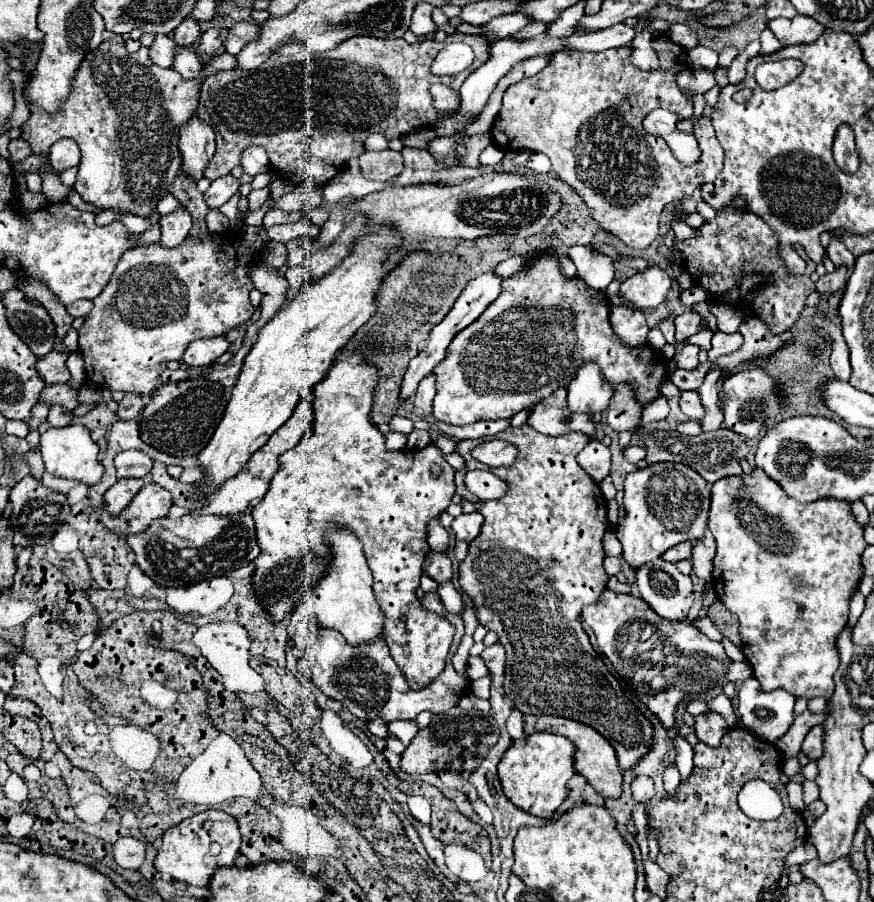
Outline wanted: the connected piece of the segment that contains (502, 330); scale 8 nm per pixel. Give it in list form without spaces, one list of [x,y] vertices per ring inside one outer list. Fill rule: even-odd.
[[[548,250],[538,254],[540,256],[532,258],[526,270],[504,278],[500,296],[480,314],[476,324],[464,328],[464,332],[452,340],[446,358],[434,368],[436,396],[432,414],[436,420],[452,426],[466,426],[478,420],[512,418],[520,410],[532,410],[560,386],[566,388],[572,382],[572,376],[576,376],[576,368],[586,362],[598,364],[614,390],[620,384],[628,384],[642,406],[660,398],[660,386],[668,380],[668,360],[664,360],[662,352],[656,352],[650,344],[622,344],[610,324],[606,294],[592,290],[582,278],[566,278],[560,272],[560,260]]]

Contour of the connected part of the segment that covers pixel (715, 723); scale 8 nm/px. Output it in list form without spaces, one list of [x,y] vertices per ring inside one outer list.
[[[710,712],[710,714],[704,714],[704,716],[696,716],[696,736],[708,744],[708,746],[718,746],[724,732],[728,730],[724,718],[716,712]]]

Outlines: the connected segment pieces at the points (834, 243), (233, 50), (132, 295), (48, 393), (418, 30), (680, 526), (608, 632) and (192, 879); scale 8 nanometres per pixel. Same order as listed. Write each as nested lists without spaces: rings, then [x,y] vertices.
[[[832,238],[828,248],[826,248],[826,254],[830,256],[830,260],[834,262],[834,266],[838,264],[846,264],[850,270],[854,268],[854,254],[848,252],[848,248],[844,248],[844,242],[840,238]]]
[[[236,22],[228,30],[228,38],[224,40],[224,48],[228,54],[238,54],[244,44],[248,44],[254,36],[258,34],[258,24],[248,24],[248,22]]]
[[[224,232],[220,246],[212,244],[212,236],[204,240],[194,240],[188,236],[178,248],[152,244],[124,252],[112,280],[104,286],[104,292],[94,298],[94,308],[86,316],[84,326],[78,330],[78,346],[80,354],[84,356],[90,382],[112,392],[154,392],[160,388],[160,374],[166,370],[166,364],[170,360],[180,360],[190,342],[228,334],[230,328],[246,322],[254,312],[248,300],[248,292],[254,288],[252,280],[248,278],[252,254],[254,252],[244,246],[242,234],[238,232]]]
[[[54,384],[54,386],[46,386],[46,388],[44,388],[44,392],[40,394],[38,402],[48,404],[50,408],[58,404],[58,406],[62,406],[66,412],[72,412],[72,410],[78,406],[76,394],[78,394],[78,390],[76,390],[76,388],[70,388],[68,384]]]
[[[418,4],[418,6],[416,6],[416,12],[414,12],[414,16],[412,16],[412,26],[410,26],[410,30],[412,30],[414,34],[422,36],[422,34],[432,34],[432,32],[436,32],[436,24],[430,20],[432,10],[434,10],[432,4]]]
[[[658,462],[650,464],[644,470],[636,470],[626,476],[624,480],[624,516],[618,520],[616,536],[622,542],[622,558],[632,566],[640,568],[644,562],[662,556],[668,548],[684,542],[684,540],[698,540],[706,532],[710,512],[710,486],[708,482],[696,474],[692,468],[674,462]]]
[[[606,590],[600,596],[598,604],[582,608],[582,620],[592,626],[600,652],[612,662],[616,672],[626,680],[626,684],[638,694],[638,698],[662,720],[662,724],[672,730],[676,726],[676,710],[678,704],[686,696],[700,694],[704,690],[712,690],[716,686],[724,686],[728,682],[728,664],[730,658],[726,656],[720,642],[712,642],[706,638],[690,620],[664,620],[660,618],[642,598],[632,594],[616,594]]]
[[[206,810],[184,822],[168,828],[162,834],[162,846],[158,848],[158,856],[154,866],[160,874],[168,874],[174,880],[208,886],[210,876],[218,866],[232,866],[234,858],[240,850],[240,828],[232,816],[222,810]]]

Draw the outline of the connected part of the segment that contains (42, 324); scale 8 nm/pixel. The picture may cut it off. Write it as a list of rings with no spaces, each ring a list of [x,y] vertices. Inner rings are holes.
[[[18,288],[8,290],[2,302],[6,308],[6,318],[10,328],[30,346],[30,350],[38,358],[54,350],[56,332],[54,332],[52,318],[44,308],[26,300],[24,292],[20,292]]]

